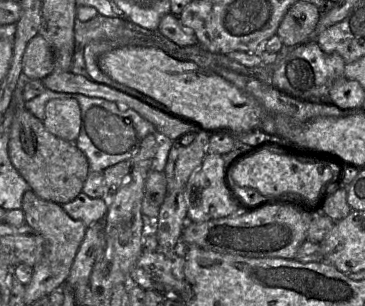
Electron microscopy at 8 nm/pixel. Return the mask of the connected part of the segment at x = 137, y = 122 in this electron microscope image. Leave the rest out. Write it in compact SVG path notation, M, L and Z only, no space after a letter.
M46 89L31 101L25 108L43 122L46 104L54 99L76 100L81 108L81 130L74 145L86 156L91 171L102 172L119 162L131 159L140 149L143 140L155 134L155 127L136 111L126 105L116 104L102 98L91 98L81 94L56 93Z

